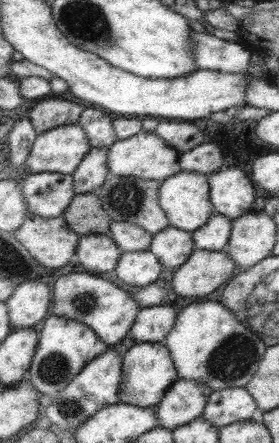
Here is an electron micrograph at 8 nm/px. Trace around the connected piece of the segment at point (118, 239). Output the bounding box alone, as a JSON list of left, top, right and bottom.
[109,221,154,253]

